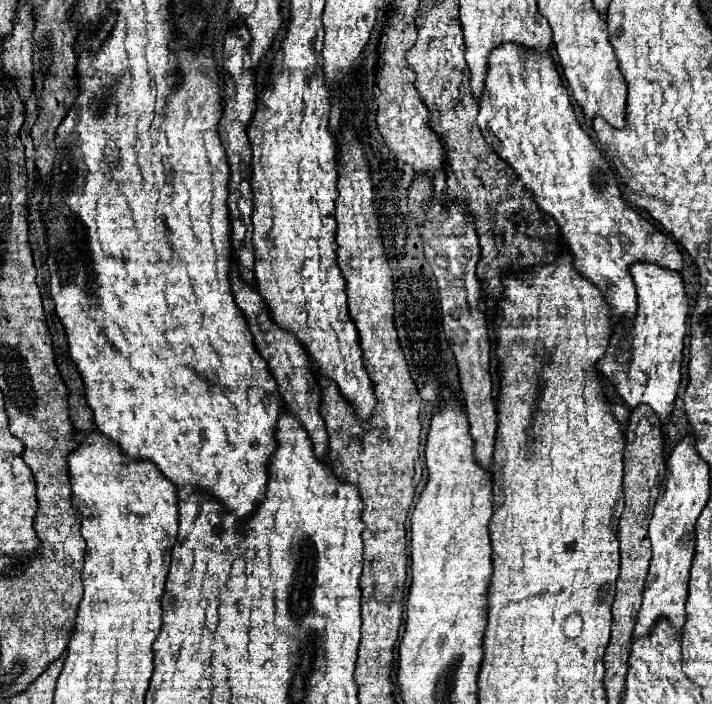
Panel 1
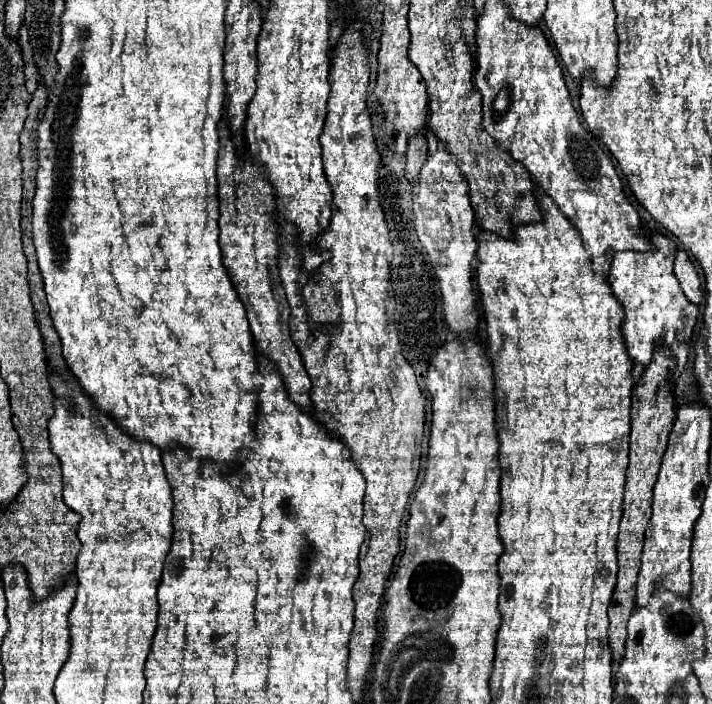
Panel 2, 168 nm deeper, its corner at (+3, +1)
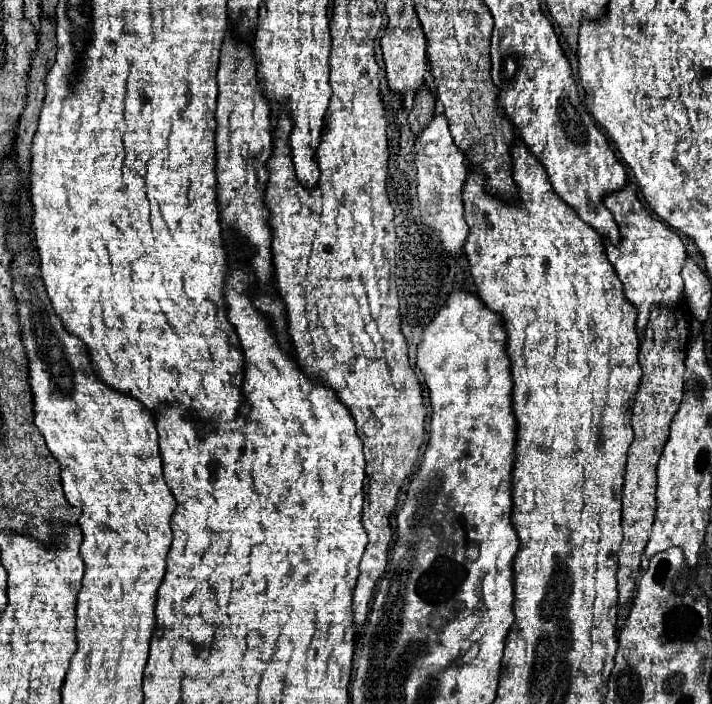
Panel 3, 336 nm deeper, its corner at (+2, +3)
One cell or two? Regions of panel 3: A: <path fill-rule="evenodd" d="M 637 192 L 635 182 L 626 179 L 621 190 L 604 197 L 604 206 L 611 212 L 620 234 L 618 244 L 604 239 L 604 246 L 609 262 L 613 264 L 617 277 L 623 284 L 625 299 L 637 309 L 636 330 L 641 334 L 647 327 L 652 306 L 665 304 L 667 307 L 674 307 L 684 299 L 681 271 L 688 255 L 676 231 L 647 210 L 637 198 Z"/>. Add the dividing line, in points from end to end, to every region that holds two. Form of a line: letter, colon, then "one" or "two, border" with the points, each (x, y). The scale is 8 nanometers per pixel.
A: one

